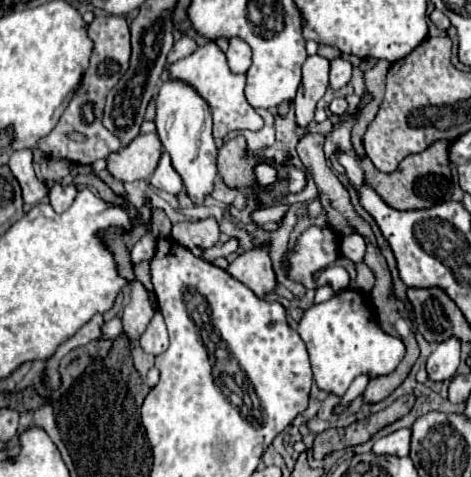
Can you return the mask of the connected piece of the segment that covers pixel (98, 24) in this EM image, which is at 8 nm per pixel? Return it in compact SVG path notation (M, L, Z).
M95 16L95 20L87 28L89 38L93 40L93 54L89 68L83 74L81 86L73 94L67 110L63 112L59 124L55 130L43 138L37 146L53 160L69 160L81 166L89 166L99 158L105 158L107 154L115 152L121 148L121 140L111 134L99 118L103 116L103 106L107 92L123 78L123 74L129 68L129 58L131 58L131 34L129 34L129 24L123 16Z

